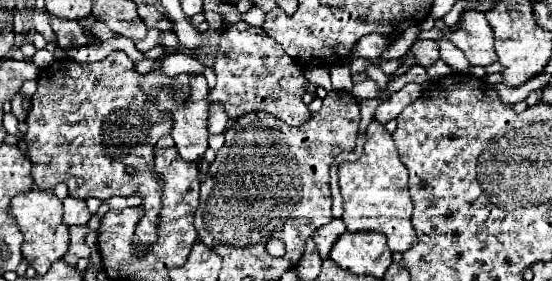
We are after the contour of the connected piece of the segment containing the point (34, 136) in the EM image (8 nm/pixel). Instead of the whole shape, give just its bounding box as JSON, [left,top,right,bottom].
[25,51,171,247]

